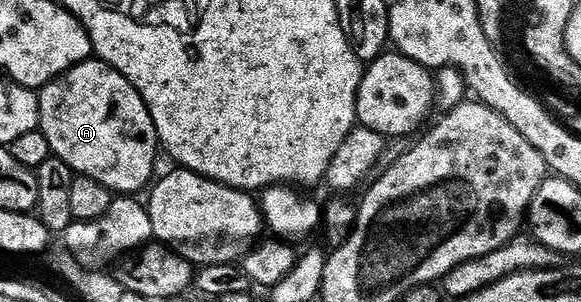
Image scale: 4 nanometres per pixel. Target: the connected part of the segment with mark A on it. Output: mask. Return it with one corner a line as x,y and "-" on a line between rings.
90,58
81,64
73,65
73,67
64,72
63,75
59,75
55,80
49,81
49,83
38,89
38,93
39,109
41,110
39,132
41,136
47,139
48,146
52,148
50,151
54,153
56,157
64,160
64,162
71,167
75,176
93,178
93,182
101,182
101,186
105,186
112,194
139,194
139,191
141,191
143,187
146,189
148,185
152,183
153,177
151,178
151,175
155,172
155,155
160,155
161,152
159,135
153,126
153,118
149,114
149,110
145,106
141,94
137,94
137,90
133,90
131,83
117,70
113,70
108,64
103,63
103,61
98,58

